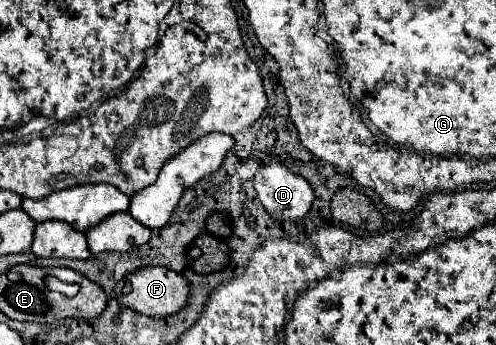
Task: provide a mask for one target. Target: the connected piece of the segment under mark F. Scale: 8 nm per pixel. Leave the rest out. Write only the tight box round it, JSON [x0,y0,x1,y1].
[116,266,188,316]

